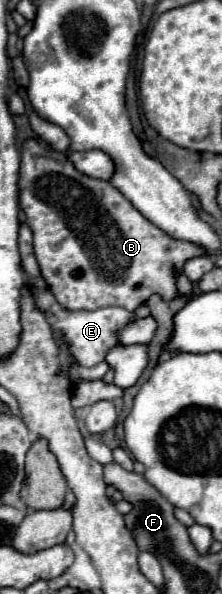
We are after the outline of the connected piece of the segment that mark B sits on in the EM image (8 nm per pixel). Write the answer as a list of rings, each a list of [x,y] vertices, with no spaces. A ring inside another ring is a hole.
[[[22,151],[18,187],[20,207],[24,209],[26,223],[34,233],[34,253],[42,277],[66,311],[96,311],[98,307],[122,307],[126,311],[136,311],[150,295],[160,295],[164,301],[172,301],[178,295],[176,283],[186,259],[206,255],[206,249],[174,239],[150,223],[110,181],[92,179],[80,173],[66,153],[50,151],[46,157]]]

